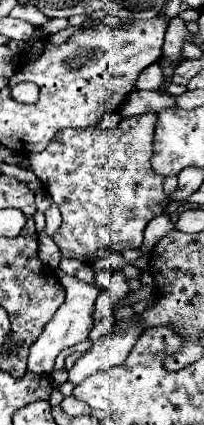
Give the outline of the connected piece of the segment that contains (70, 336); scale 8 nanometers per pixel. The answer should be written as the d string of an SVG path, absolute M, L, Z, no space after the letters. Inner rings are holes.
M55 270L61 286L65 288L65 302L61 304L61 308L55 312L55 316L51 318L51 322L43 328L43 332L39 334L39 338L35 340L35 344L31 346L31 354L29 354L29 366L27 370L33 374L47 374L53 370L55 358L63 348L69 348L73 344L79 344L83 340L87 340L89 330L93 328L93 312L95 312L95 300L103 294L103 288L97 284L87 284L81 282L75 276L65 274L63 270Z

